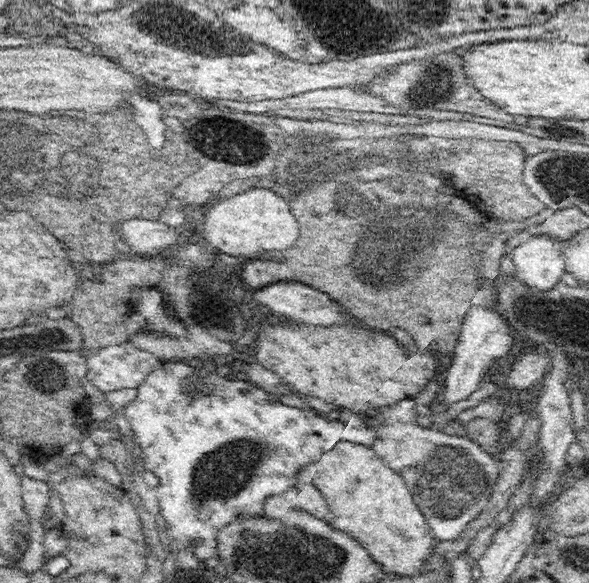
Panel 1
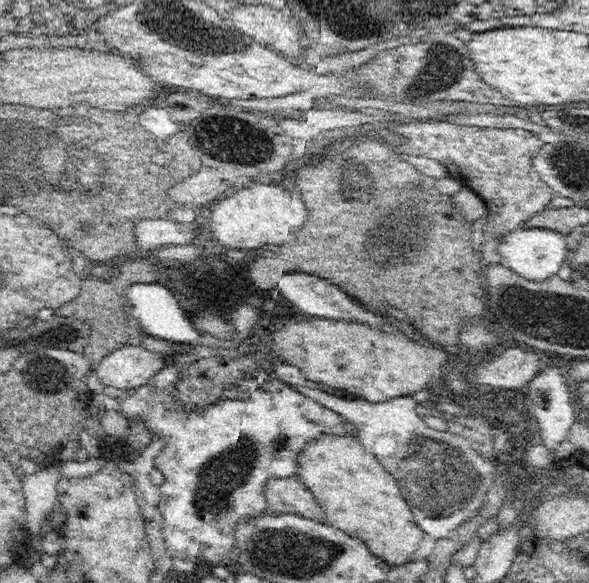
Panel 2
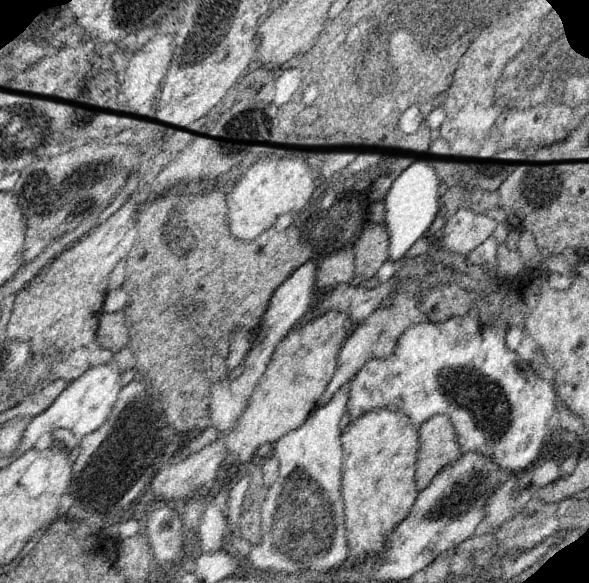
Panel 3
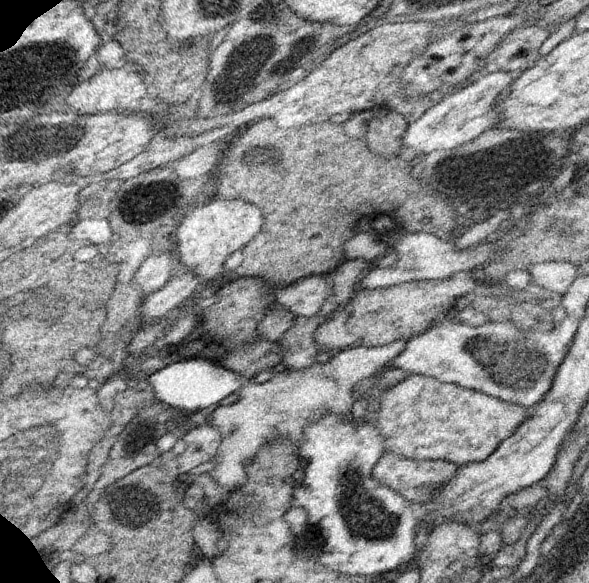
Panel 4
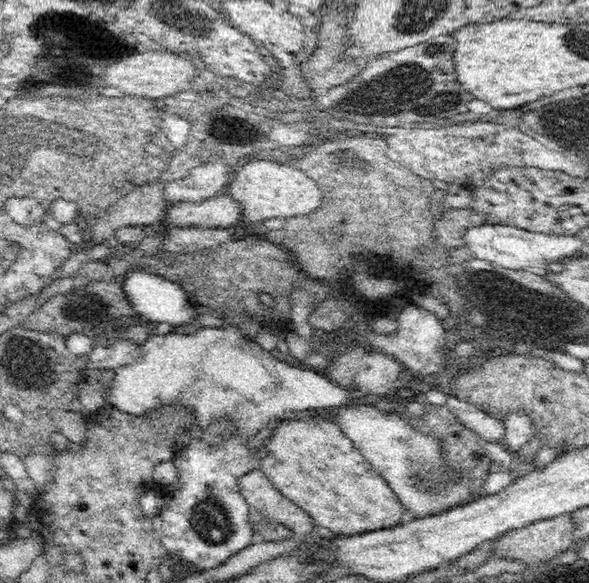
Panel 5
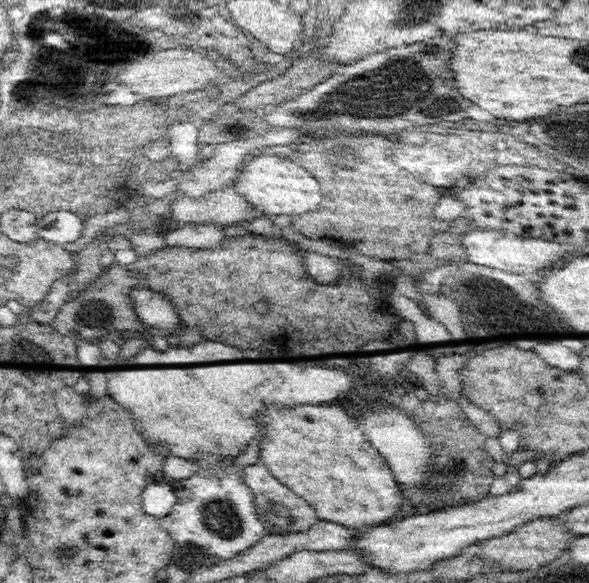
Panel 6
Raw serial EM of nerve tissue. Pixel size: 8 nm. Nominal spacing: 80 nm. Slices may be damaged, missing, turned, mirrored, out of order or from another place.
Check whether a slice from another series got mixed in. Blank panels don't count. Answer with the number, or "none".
none

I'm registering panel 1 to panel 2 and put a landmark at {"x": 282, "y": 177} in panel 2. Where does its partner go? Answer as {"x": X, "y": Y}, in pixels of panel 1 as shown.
{"x": 277, "y": 177}

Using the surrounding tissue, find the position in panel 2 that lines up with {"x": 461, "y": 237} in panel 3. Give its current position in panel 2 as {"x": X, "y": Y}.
{"x": 138, "y": 367}

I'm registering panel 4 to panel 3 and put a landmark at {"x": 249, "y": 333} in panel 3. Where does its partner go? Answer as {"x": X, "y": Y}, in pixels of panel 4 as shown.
{"x": 354, "y": 260}

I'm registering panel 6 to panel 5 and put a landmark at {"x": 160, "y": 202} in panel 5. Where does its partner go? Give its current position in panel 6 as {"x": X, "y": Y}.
{"x": 160, "y": 208}

